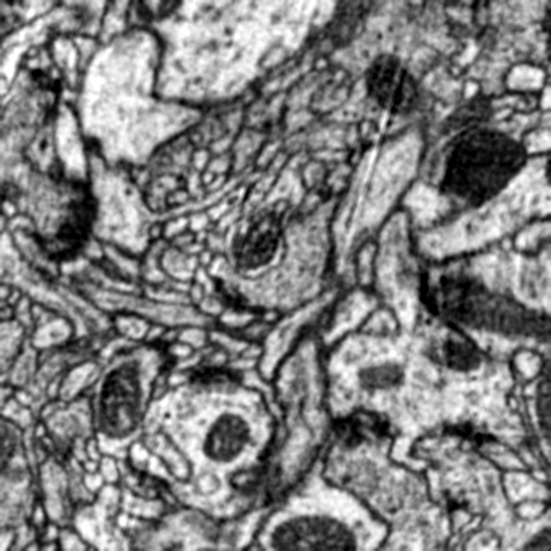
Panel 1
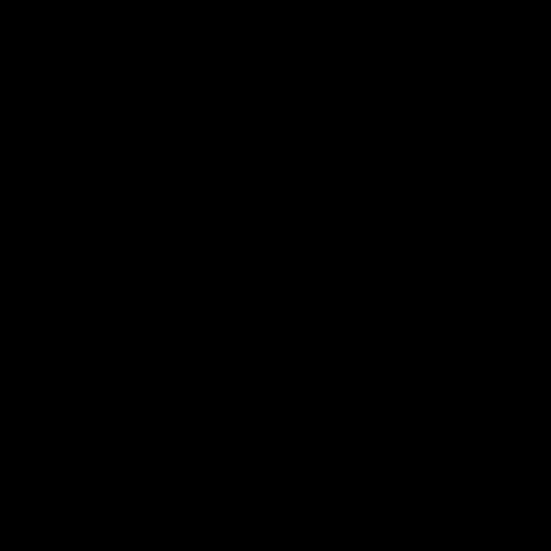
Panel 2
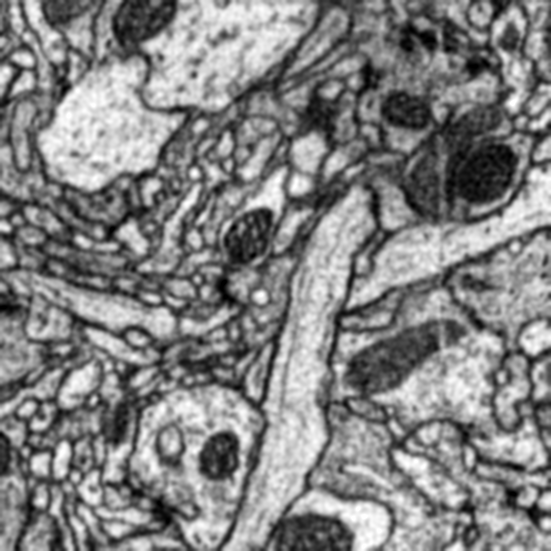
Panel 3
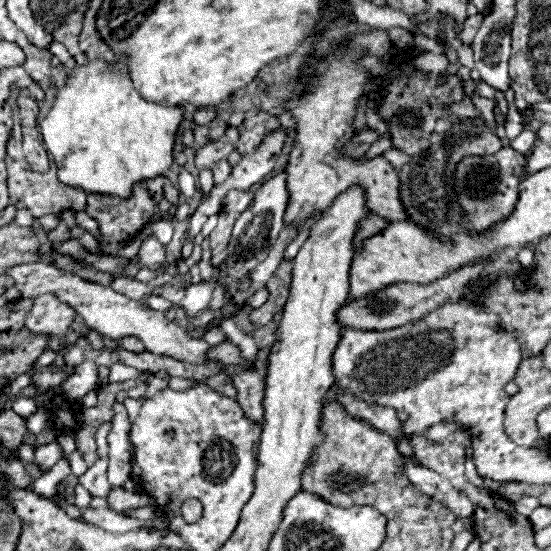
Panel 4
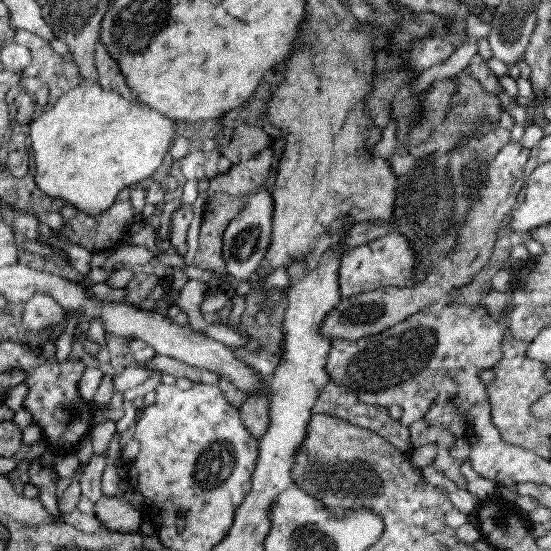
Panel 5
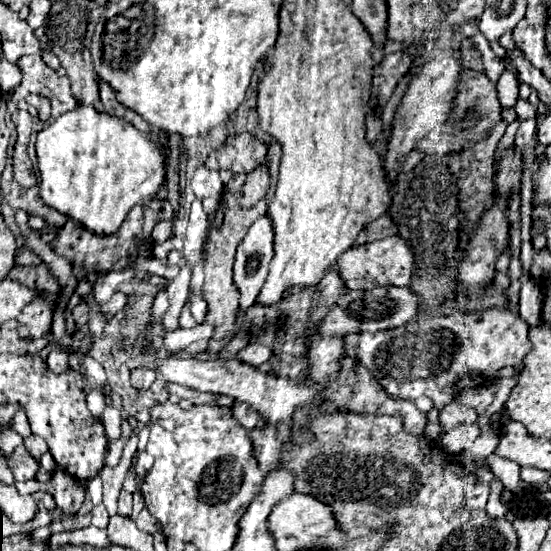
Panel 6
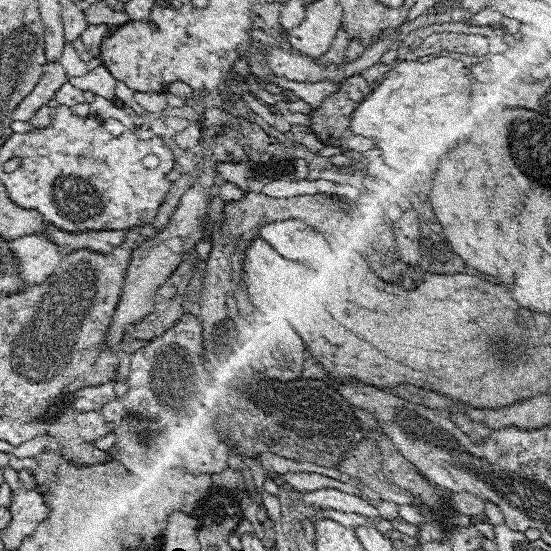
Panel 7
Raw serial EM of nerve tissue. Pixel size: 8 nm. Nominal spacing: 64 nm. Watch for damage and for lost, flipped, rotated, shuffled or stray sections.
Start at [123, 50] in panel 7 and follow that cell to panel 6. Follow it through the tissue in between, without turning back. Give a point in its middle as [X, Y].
[57, 412]

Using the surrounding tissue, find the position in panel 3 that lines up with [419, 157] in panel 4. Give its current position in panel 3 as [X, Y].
[421, 157]

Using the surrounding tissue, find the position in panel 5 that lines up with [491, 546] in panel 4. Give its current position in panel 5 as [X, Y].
[491, 541]

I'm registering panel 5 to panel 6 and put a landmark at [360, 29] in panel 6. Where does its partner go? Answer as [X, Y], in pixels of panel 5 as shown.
[371, 42]

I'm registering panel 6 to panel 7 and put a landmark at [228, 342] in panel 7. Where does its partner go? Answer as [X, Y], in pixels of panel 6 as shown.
[363, 308]

